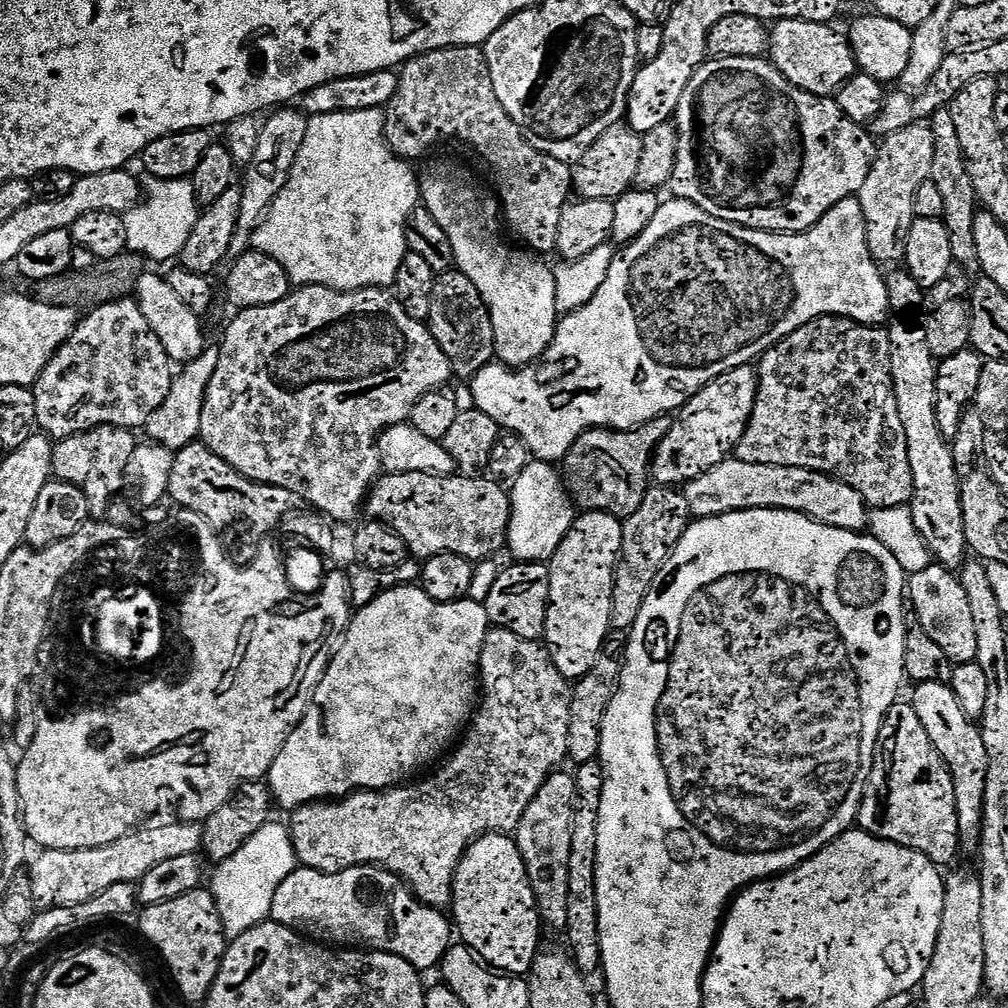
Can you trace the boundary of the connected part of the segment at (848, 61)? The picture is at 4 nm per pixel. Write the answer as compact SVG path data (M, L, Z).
M778 20L771 25L767 51L771 63L796 88L806 90L815 96L831 97L851 76L857 75L856 60L852 57L852 49L847 39L835 32L835 27L826 24L815 24L805 20Z

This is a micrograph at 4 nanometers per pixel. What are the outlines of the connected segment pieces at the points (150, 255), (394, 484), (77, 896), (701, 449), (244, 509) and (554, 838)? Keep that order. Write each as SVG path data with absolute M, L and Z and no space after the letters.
M188 178L182 180L149 179L147 183L143 185L140 203L123 213L127 251L135 252L137 256L143 256L149 261L175 261L180 255L182 246L186 246L186 238L190 230L194 230L194 222L202 211L196 199L196 191L191 179Z
M390 472L381 475L372 485L366 501L367 515L379 520L387 528L393 528L406 542L409 553L417 561L428 560L434 554L449 552L462 558L479 562L495 557L499 548L505 547L508 539L508 522L512 513L512 498L492 480L480 480L476 474L453 474L436 476L432 472Z
M196 822L160 824L157 828L141 826L122 838L97 848L78 850L41 851L40 857L27 869L26 875L32 887L32 902L37 909L69 908L82 902L90 902L102 890L110 890L118 882L136 884L154 866L169 858L196 856L204 840L204 830Z
M752 364L730 370L698 390L675 413L670 432L652 453L650 476L660 486L683 486L733 455L752 417L758 372Z
M202 442L188 444L173 455L167 499L173 500L177 509L200 516L209 529L228 528L228 540L223 541L224 551L230 558L236 556L241 566L250 560L248 544L256 546L264 537L271 537L285 516L302 508L298 494L246 479Z
M557 770L550 773L514 833L530 886L536 895L541 913L567 913L570 890L570 842L572 841L572 819L576 806L576 778L571 771Z

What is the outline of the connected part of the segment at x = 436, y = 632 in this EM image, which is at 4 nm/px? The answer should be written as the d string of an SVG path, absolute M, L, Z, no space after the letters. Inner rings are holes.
M419 586L391 588L389 592L381 592L378 598L374 598L374 602L359 609L351 617L348 630L344 633L339 648L333 652L324 677L320 679L316 691L312 693L311 706L304 711L304 717L286 738L278 758L274 758L270 766L266 783L273 801L279 807L281 804L282 807L288 808L287 810L295 810L307 804L327 801L329 798L351 796L353 792L382 792L385 788L399 788L405 782L419 777L421 775L419 772L423 768L431 769L457 743L458 737L465 731L466 725L471 721L478 707L480 655L489 631L488 615L481 601L465 598L449 604L439 604L428 597ZM315 708L320 711L320 716L324 720L316 720Z

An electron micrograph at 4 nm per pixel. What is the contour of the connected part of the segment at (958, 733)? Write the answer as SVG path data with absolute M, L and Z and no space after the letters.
M935 679L925 684L916 684L913 687L914 690L912 697L910 697L910 703L914 714L918 714L918 722L922 724L922 730L926 730L934 750L940 755L940 761L948 768L948 773L952 776L961 845L965 849L972 848L972 850L976 850L980 846L980 830L984 827L984 817L986 815L985 804L983 802L983 796L986 794L987 780L987 754L986 746L983 745L983 740L986 736L983 731L979 732L976 729L977 725L965 715L951 687L947 683L940 683L939 679Z

